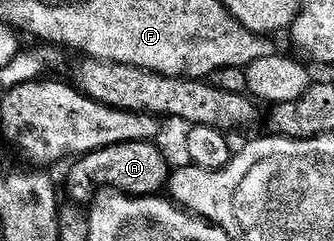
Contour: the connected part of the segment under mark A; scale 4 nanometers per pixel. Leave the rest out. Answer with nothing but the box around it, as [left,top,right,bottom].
[64,129,192,204]

